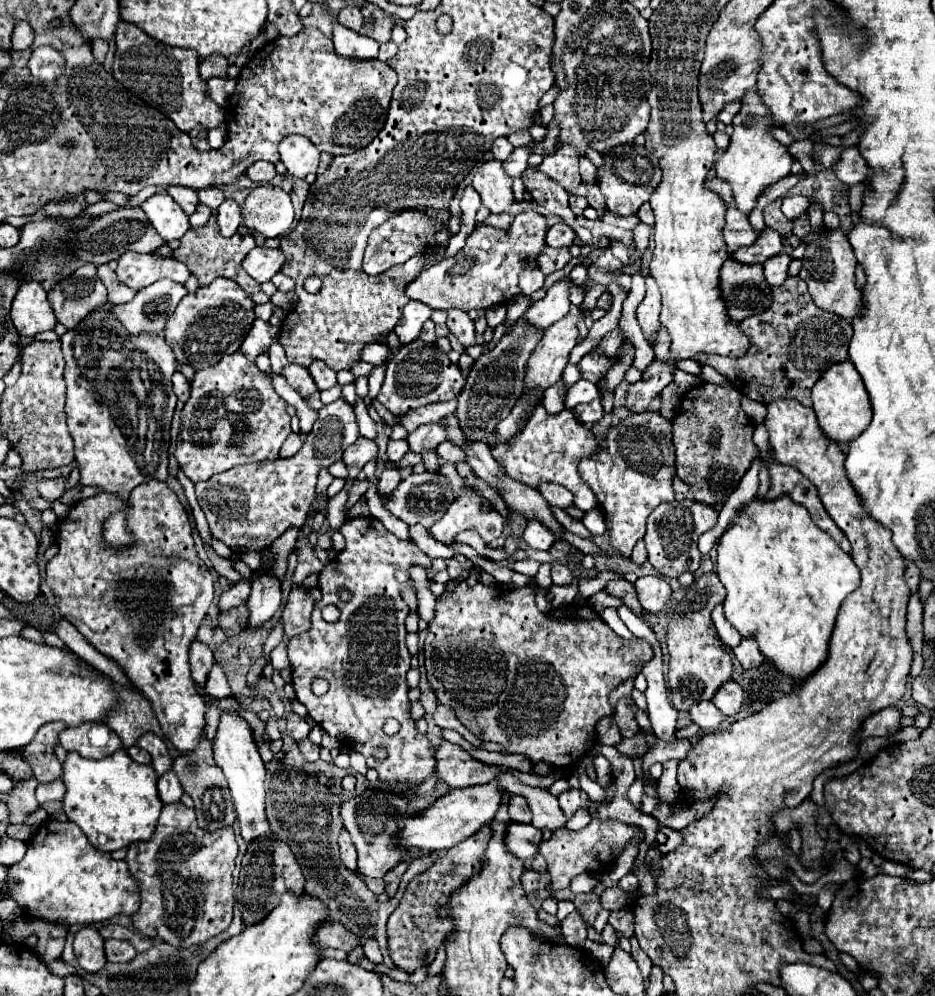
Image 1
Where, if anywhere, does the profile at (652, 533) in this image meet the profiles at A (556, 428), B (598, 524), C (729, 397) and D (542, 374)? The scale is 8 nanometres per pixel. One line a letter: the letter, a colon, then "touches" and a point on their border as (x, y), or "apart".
A: apart
B: apart
C: touches (704, 503)
D: apart

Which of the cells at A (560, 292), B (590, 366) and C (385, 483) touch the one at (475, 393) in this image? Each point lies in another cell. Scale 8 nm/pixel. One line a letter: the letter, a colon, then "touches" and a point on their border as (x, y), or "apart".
A: touches (530, 326)
B: apart
C: apart

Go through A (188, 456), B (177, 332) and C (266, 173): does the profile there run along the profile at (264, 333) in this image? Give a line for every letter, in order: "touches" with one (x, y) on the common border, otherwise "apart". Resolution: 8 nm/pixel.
A: touches (246, 356)
B: touches (246, 335)
C: apart

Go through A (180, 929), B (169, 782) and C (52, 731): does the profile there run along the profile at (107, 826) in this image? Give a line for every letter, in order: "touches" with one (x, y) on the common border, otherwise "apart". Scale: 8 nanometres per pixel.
A: touches (152, 833)
B: touches (158, 791)
C: touches (62, 770)

